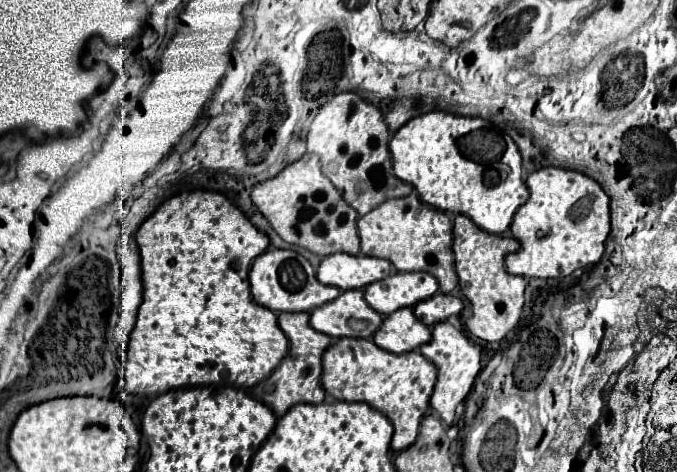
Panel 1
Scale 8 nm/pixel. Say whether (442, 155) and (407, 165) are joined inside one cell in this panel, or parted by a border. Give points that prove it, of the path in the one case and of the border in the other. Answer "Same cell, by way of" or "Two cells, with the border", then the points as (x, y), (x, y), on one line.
Same cell, by way of (433, 153)

